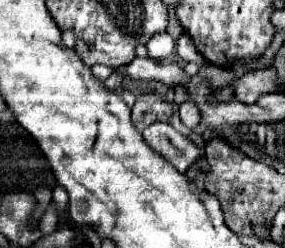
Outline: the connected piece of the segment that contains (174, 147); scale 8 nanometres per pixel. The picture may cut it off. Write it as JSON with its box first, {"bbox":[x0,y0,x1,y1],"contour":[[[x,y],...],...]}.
{"bbox":[142,124,202,172],"contour":[[[152,124],[144,130],[142,136],[148,142],[148,146],[156,150],[168,164],[176,166],[178,172],[184,172],[202,152],[198,144],[176,132],[170,124]]]}

